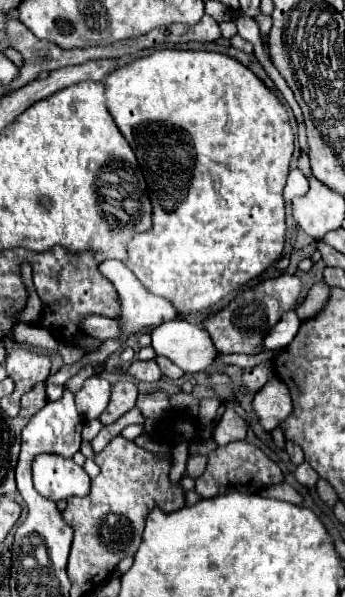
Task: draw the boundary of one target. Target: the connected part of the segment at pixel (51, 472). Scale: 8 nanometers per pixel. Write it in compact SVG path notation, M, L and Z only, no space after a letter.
M42 453L34 459L32 471L36 491L50 501L68 499L72 495L84 497L90 491L90 477L74 459Z

